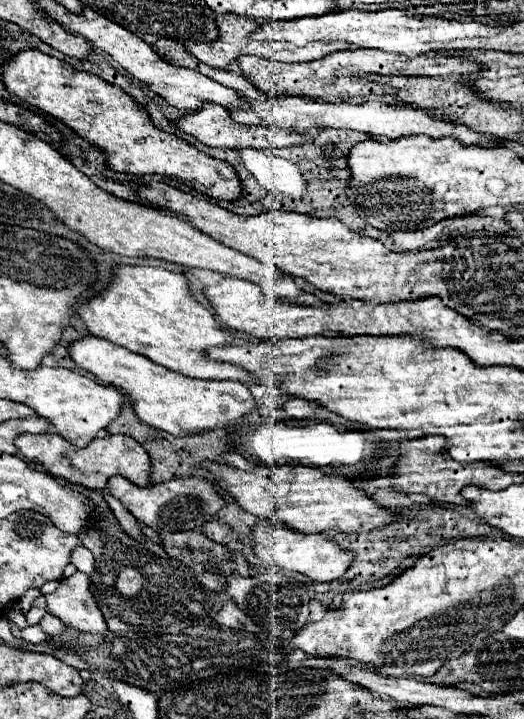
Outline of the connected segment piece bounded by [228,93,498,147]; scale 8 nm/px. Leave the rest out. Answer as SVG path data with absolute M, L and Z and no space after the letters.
M262 97L256 101L248 101L250 109L230 109L228 113L234 117L238 123L248 123L248 125L262 125L262 127L298 127L298 129L354 129L362 131L380 139L396 139L396 137L406 137L406 135L428 135L432 139L440 137L454 137L462 141L464 145L492 145L496 147L498 141L476 133L464 125L454 125L454 123L444 123L442 119L430 117L426 111L420 109L410 109L410 107L400 107L400 105L384 105L384 103L364 103L364 105L354 105L354 103L324 103L316 99L298 99L296 97L280 97L272 101L270 97Z

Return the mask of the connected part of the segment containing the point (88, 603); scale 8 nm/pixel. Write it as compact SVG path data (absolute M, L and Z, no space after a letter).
M74 573L68 579L60 579L60 585L54 593L46 595L46 603L48 603L48 613L56 615L64 625L68 627L76 627L80 631L86 633L106 633L106 621L90 593L90 579L86 573Z

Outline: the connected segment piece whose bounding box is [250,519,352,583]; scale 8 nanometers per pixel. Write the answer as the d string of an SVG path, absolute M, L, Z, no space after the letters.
M258 519L256 525L252 527L250 535L252 535L252 545L254 545L254 555L258 559L262 559L266 565L278 565L282 569L298 571L298 573L310 577L312 581L328 583L328 581L340 579L352 563L352 553L342 551L334 543L334 539L328 539L322 533L302 535L302 533L294 533L294 531L286 529L284 525L272 525L268 519Z

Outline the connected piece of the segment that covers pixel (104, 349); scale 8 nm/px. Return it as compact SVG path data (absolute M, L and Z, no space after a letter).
M86 335L70 343L68 353L80 369L96 375L102 383L126 393L136 417L142 423L176 437L208 431L214 427L228 427L256 407L252 393L240 381L188 379L176 371L168 371L166 367L152 363L144 355L132 353L120 345L112 345L110 341L94 335Z

